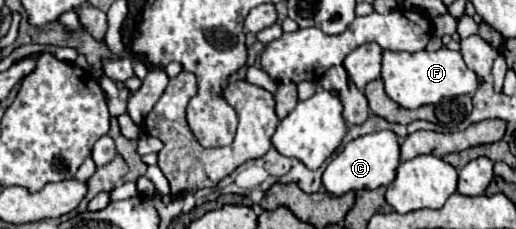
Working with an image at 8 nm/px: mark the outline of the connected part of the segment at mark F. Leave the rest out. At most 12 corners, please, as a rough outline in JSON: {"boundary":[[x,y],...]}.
{"boundary":[[384,51],[382,81],[402,107],[478,89],[460,51]]}

